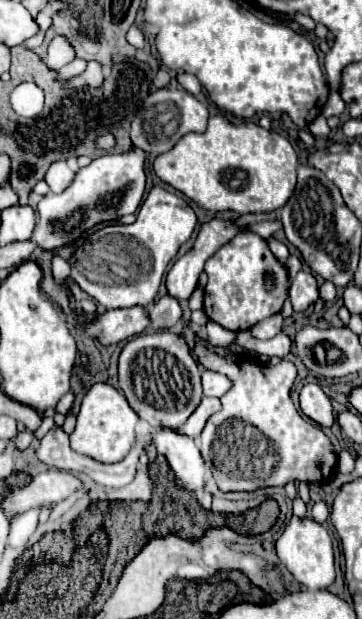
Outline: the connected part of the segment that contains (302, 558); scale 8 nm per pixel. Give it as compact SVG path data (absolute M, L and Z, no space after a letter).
M292 516L284 534L276 542L276 552L280 562L288 568L288 572L304 584L308 590L326 590L334 582L334 552L332 540L324 526L314 522L312 518Z

